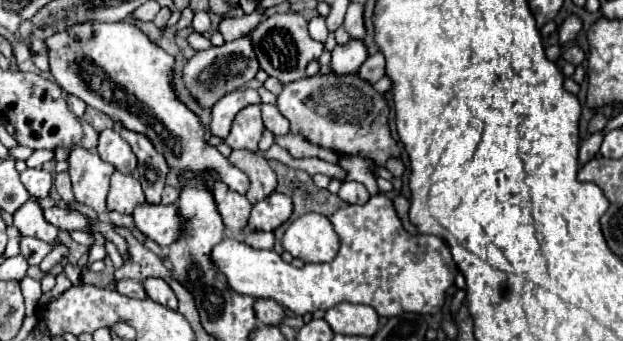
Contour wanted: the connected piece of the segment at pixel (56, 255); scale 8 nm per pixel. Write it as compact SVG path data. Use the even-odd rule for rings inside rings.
M58 244L44 260L42 260L42 264L40 264L40 268L42 270L50 270L54 264L58 264L64 256L68 256L68 248L64 246L64 244Z

